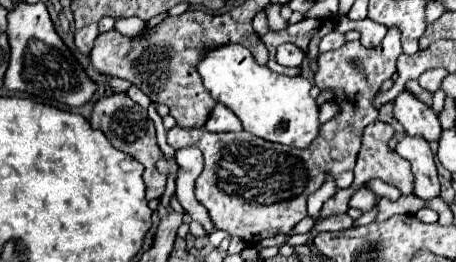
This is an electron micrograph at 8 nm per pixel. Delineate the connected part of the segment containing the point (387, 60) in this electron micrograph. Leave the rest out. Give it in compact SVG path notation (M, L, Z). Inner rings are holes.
M389 28L383 44L377 48L367 50L361 46L359 40L355 40L355 42L347 42L339 50L325 52L319 56L319 60L317 60L319 68L315 72L315 84L317 84L317 88L331 88L335 92L335 102L339 106L339 112L329 122L325 122L321 126L321 134L305 150L267 142L267 140L261 140L261 138L257 138L245 130L215 134L215 132L209 132L205 128L191 130L191 128L173 126L167 132L167 142L175 150L185 148L185 146L195 146L203 152L205 170L197 178L195 198L207 208L209 218L213 220L217 230L227 230L229 234L243 238L247 244L257 244L269 236L291 232L295 228L295 224L307 216L307 198L309 198L309 194L313 194L315 190L321 188L327 174L333 176L335 186L339 190L351 186L357 152L361 148L361 134L363 134L367 124L377 120L377 108L373 106L373 98L375 98L377 90L381 88L381 84L395 74L395 62L403 52L399 38L401 38L401 34L395 28ZM351 60L361 60L361 68L351 66Z

